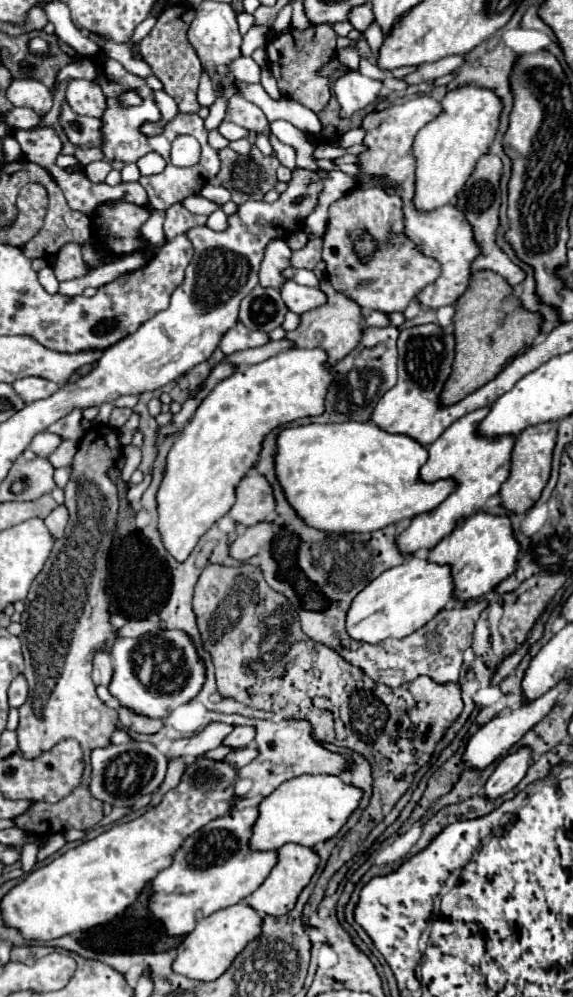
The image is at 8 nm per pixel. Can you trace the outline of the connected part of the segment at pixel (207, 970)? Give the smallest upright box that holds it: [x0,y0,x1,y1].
[172,901,262,981]

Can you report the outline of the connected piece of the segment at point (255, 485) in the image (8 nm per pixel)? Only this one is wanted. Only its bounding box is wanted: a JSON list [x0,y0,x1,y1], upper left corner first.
[228,469,274,527]

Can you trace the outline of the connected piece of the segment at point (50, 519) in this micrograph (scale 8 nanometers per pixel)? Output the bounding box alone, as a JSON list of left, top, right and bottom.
[44,505,68,537]

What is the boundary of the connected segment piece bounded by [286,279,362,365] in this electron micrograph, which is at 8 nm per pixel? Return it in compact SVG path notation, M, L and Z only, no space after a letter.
M322 279L320 281L320 291L326 295L326 303L306 311L300 315L300 325L294 331L286 333L286 339L294 343L294 347L320 347L326 351L328 355L328 365L338 363L342 357L346 357L346 353L350 353L354 349L354 345L358 345L358 337L362 337L362 313L358 309L358 305L354 305L354 301L346 301L346 297L342 297L342 293L334 293L334 289L330 289L330 281Z

